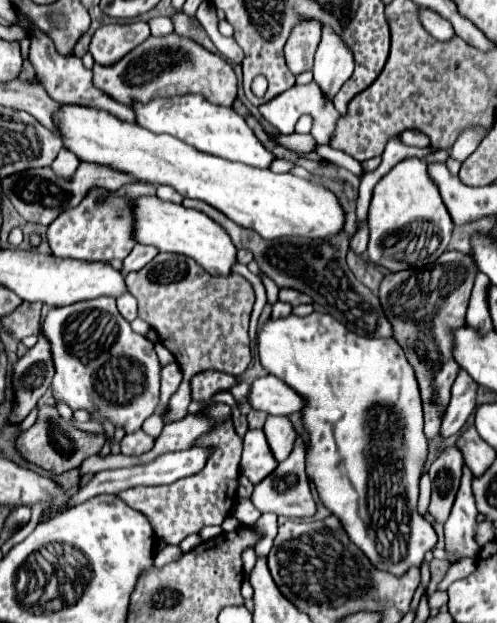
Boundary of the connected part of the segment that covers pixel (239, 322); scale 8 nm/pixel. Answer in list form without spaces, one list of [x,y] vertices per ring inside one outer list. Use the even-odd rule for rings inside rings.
[[[158,254],[150,264],[126,276],[128,292],[138,300],[138,318],[156,330],[160,342],[178,360],[184,378],[178,392],[170,398],[164,422],[182,420],[192,402],[190,380],[204,370],[218,370],[240,376],[250,360],[250,314],[256,300],[252,284],[240,274],[210,276],[192,258],[182,254]]]

